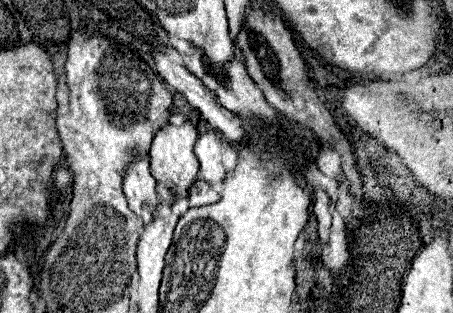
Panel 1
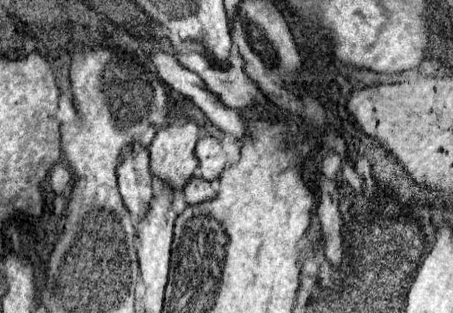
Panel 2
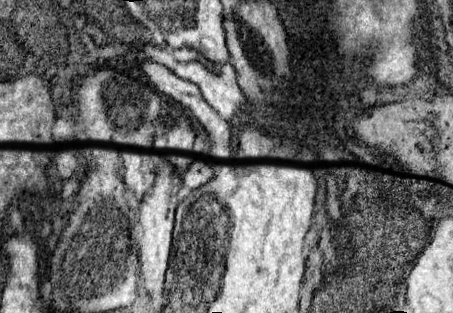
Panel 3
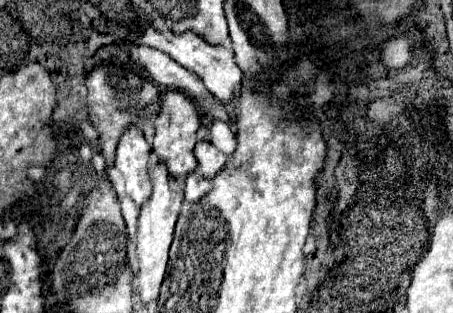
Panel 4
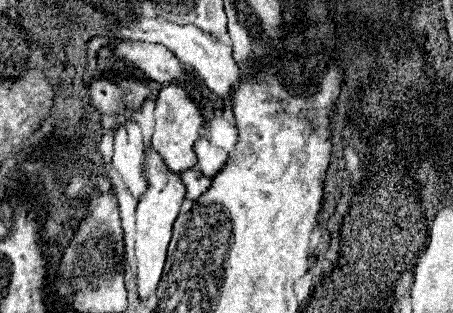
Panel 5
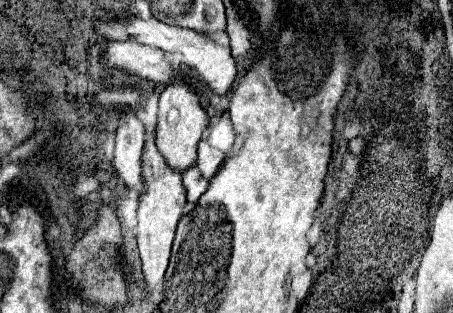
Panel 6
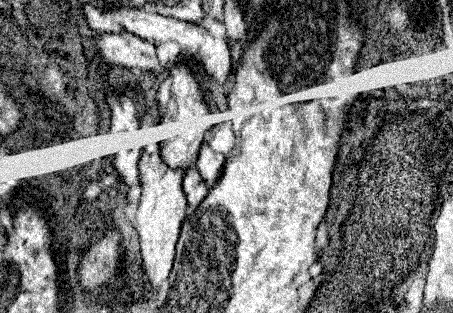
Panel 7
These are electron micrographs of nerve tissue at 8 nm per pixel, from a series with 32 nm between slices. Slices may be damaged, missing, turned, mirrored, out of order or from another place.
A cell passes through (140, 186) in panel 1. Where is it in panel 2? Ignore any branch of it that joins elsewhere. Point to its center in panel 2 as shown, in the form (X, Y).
(135, 182)

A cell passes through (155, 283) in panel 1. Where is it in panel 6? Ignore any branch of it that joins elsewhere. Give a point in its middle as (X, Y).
(161, 208)

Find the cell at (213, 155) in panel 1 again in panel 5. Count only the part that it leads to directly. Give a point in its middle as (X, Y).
(212, 159)

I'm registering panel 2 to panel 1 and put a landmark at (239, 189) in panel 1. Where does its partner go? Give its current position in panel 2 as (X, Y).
(239, 187)

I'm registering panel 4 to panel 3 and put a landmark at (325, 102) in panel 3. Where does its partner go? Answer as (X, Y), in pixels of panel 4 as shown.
(328, 85)

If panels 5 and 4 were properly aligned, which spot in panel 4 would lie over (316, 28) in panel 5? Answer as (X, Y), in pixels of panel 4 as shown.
(317, 28)

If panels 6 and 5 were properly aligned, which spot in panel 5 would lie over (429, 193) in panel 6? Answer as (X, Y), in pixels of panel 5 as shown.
(426, 191)

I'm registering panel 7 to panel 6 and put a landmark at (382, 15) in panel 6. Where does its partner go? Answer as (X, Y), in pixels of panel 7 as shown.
(379, 4)

